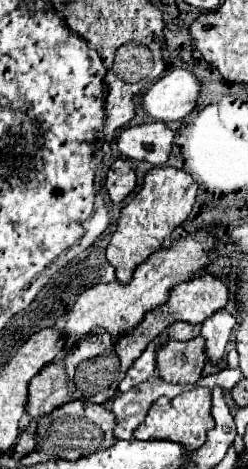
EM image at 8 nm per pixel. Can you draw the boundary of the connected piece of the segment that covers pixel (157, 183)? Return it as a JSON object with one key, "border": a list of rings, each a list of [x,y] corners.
{"border":[[[154,167],[146,173],[142,189],[136,193],[136,197],[122,207],[120,219],[116,225],[116,231],[106,247],[106,259],[112,267],[116,267],[116,279],[122,283],[128,283],[136,265],[140,265],[148,255],[158,251],[164,243],[164,239],[170,237],[170,233],[182,225],[196,199],[198,185],[192,179],[190,173],[176,169],[176,167]]]}

